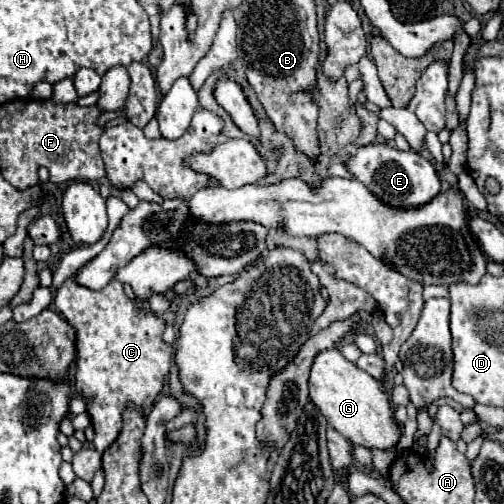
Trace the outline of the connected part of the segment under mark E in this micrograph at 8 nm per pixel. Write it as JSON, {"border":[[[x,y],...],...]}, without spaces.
{"border":[[[369,143],[357,147],[357,151],[345,161],[347,171],[361,181],[373,195],[383,203],[397,209],[415,209],[433,201],[441,191],[441,181],[431,161],[421,157],[417,151],[399,151],[389,143]]]}

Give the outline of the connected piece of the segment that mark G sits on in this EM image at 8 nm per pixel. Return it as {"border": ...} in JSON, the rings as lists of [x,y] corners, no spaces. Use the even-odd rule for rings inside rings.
{"border":[[[323,349],[315,355],[309,375],[309,399],[323,413],[327,423],[351,443],[369,449],[389,449],[401,437],[393,419],[389,397],[381,391],[381,383],[361,371],[355,363],[347,361],[337,349]]]}

